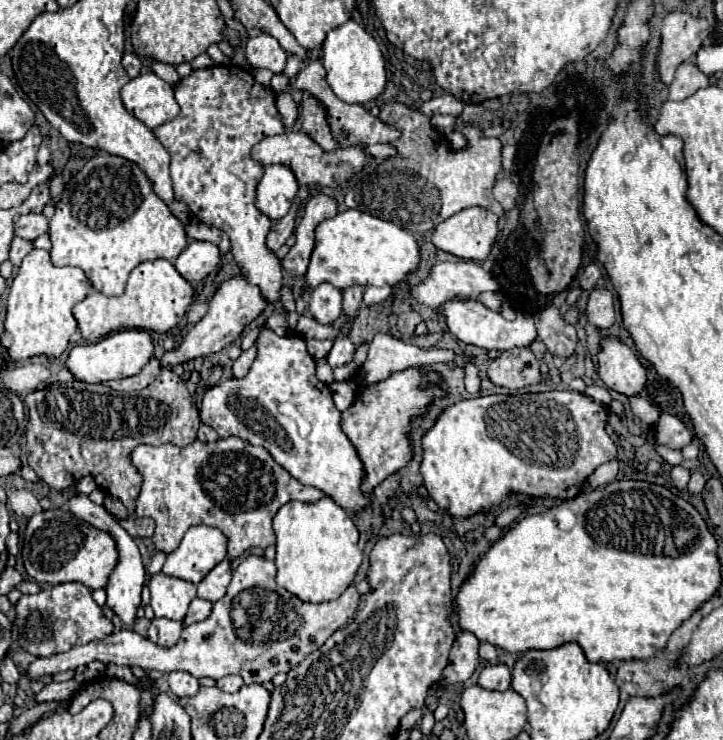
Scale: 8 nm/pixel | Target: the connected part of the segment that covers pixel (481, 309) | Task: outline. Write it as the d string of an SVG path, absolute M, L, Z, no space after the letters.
M450 300L442 308L442 314L446 316L448 330L464 344L474 344L486 350L512 350L512 348L528 348L536 340L536 326L530 314L518 312L514 320L504 320L500 312L494 312L486 308L478 300Z

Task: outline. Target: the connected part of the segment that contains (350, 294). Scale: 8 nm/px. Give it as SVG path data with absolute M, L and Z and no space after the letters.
M350 286L342 292L342 296L344 296L342 310L344 310L348 320L354 320L358 310L360 310L360 304L362 304L362 288L360 286Z

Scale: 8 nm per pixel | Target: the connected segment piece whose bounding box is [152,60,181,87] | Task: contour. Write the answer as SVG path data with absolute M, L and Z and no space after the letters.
M154 60L154 62L152 62L152 70L154 70L156 76L160 76L162 80L166 80L170 86L174 87L174 84L178 84L181 80L176 68L174 68L172 64L164 64L164 62Z

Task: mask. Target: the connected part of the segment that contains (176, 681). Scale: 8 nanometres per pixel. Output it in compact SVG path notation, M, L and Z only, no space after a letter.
M182 670L170 672L168 682L170 682L170 690L172 690L174 694L178 694L180 698L182 698L182 696L194 696L194 694L198 692L198 688L200 688L198 678L194 678L192 674L182 672Z

